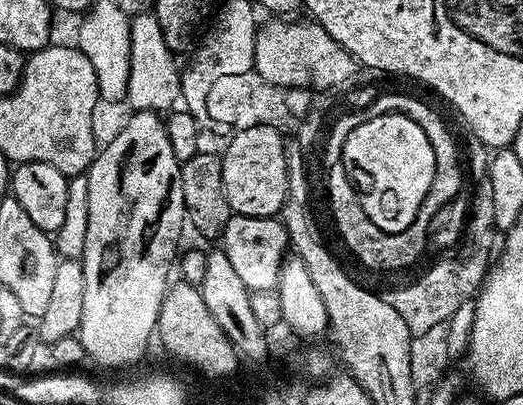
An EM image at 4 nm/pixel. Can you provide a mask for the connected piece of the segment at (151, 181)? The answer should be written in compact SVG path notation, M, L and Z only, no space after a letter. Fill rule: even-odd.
M139 110L130 115L132 116L123 124L122 131L103 150L101 147L95 153L94 160L86 174L88 180L88 233L84 239L84 252L80 259L84 274L84 304L76 337L82 341L82 347L86 349L86 358L89 361L99 362L102 366L134 366L145 356L146 345L149 344L150 338L152 342L158 328L160 308L162 301L166 299L168 283L171 281L170 270L172 274L172 267L175 265L176 255L180 250L178 241L182 238L182 225L185 227L188 222L184 204L184 188L182 187L182 168L172 152L172 144L168 144L165 121L153 110Z

